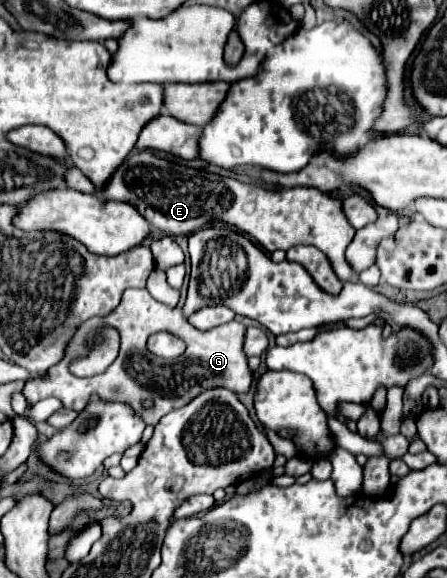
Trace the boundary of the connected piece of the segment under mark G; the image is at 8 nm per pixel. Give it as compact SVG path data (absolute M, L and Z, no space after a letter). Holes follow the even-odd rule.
M126 289L122 295L120 305L104 319L90 319L84 325L80 325L80 331L72 337L68 351L64 359L48 369L48 379L34 379L24 385L24 397L28 403L42 401L46 397L56 397L64 403L64 407L74 409L74 411L84 411L88 405L88 399L92 395L98 395L104 401L120 401L128 403L132 409L136 409L136 415L144 419L146 425L156 425L162 415L180 409L188 405L196 395L202 391L208 391L212 387L224 387L234 393L248 393L256 385L254 371L248 367L248 355L244 355L244 335L246 335L246 325L238 321L224 323L220 327L214 327L210 331L196 331L182 313L180 307L170 309L162 303L158 303L146 289ZM112 327L120 333L120 355L116 361L100 375L94 377L76 377L70 373L70 363L86 357L88 355L88 339L98 335L102 329ZM158 331L170 331L184 339L186 343L186 353L176 357L176 359L160 359L146 349L146 339L152 333ZM142 399L152 399L154 409L146 411L140 407Z

